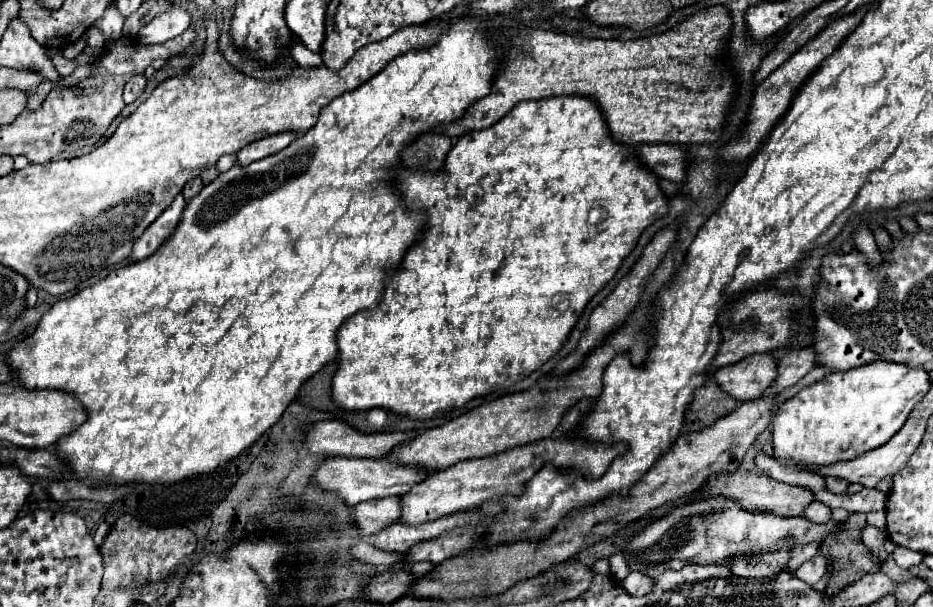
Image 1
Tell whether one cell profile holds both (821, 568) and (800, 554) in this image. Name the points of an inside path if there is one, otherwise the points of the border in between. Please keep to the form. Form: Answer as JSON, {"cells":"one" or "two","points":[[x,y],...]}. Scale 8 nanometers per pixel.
{"cells":"two","points":[[793,573],[802,564],[804,564],[804,562],[810,561],[812,558],[814,558],[814,556],[816,556],[816,554],[819,553]]}

